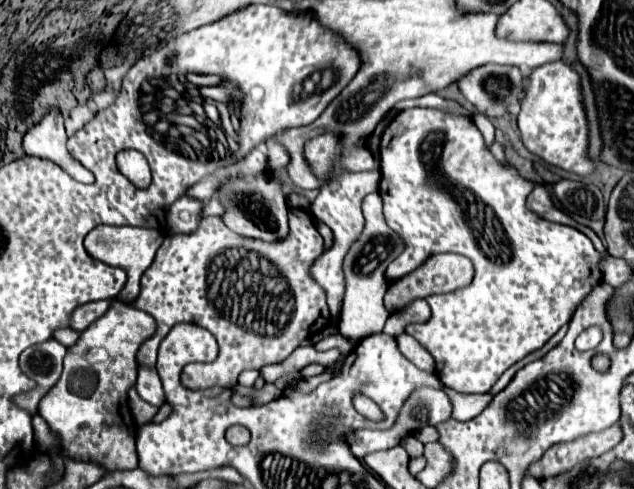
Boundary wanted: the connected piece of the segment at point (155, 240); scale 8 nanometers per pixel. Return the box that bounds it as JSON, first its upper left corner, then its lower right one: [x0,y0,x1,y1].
[84,226,166,302]

